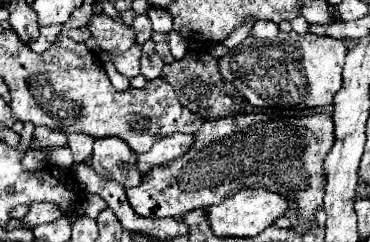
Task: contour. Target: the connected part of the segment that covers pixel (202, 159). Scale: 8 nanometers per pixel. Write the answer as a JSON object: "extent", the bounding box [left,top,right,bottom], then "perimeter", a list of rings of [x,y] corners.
{"extent":[127,110,335,224],"perimeter":[[[323,110],[309,116],[287,116],[287,118],[281,116],[273,118],[261,112],[233,114],[225,118],[205,120],[201,128],[193,134],[193,138],[195,142],[185,156],[171,160],[163,166],[155,166],[151,170],[151,176],[147,176],[147,180],[143,180],[141,186],[127,190],[129,204],[139,216],[147,216],[147,218],[183,216],[191,210],[219,204],[221,200],[237,194],[243,188],[265,188],[285,196],[295,204],[297,220],[305,224],[311,224],[317,212],[323,208],[323,196],[325,196],[323,160],[335,142],[335,126],[331,114]]]}

